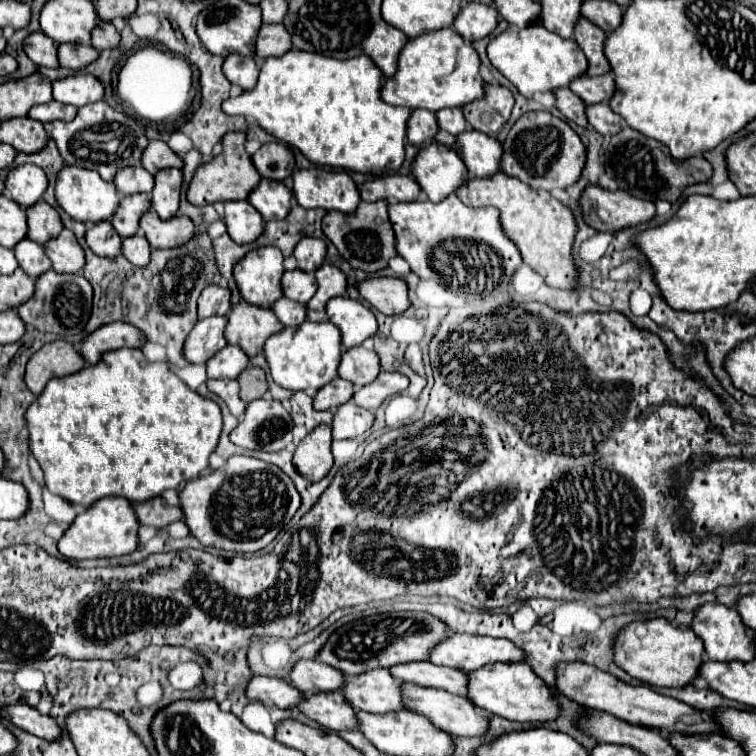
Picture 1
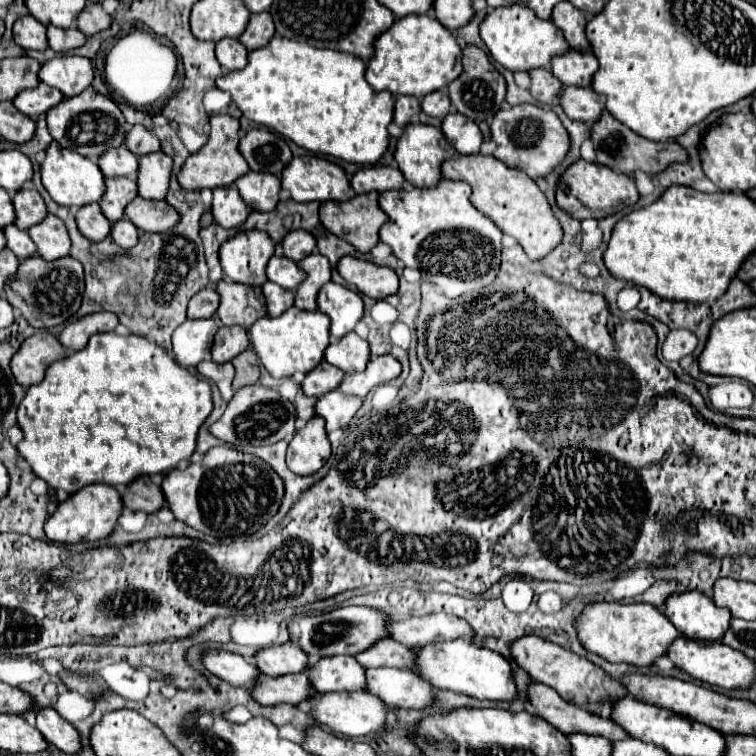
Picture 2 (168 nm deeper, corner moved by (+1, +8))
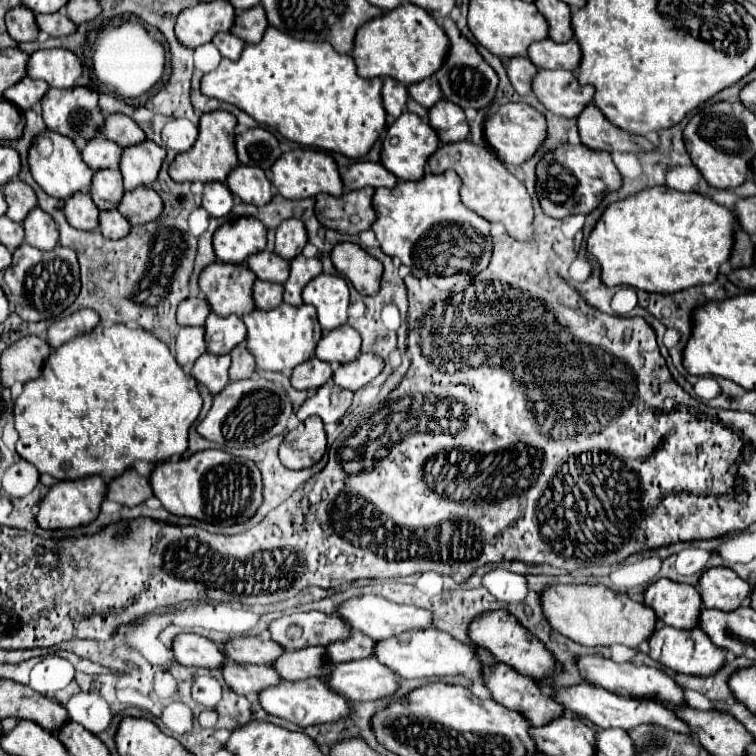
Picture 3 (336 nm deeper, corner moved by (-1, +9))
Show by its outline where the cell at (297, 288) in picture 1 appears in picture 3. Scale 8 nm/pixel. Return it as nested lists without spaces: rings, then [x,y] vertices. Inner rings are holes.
[[[270,248],[250,254],[246,258],[246,264],[256,274],[258,280],[268,280],[276,284],[284,284],[284,280],[288,280],[288,266],[290,266],[288,260],[282,260]]]

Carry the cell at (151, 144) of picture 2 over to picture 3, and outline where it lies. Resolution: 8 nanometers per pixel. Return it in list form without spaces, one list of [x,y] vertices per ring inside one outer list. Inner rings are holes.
[[[120,112],[104,118],[104,126],[100,128],[100,134],[104,134],[104,138],[116,142],[122,148],[142,142],[146,138],[146,134],[140,130],[140,126],[134,120]]]

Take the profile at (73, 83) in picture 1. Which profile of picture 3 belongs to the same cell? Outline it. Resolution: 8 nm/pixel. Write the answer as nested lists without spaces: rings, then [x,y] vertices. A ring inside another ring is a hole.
[[[44,48],[30,54],[26,76],[44,80],[52,88],[72,88],[82,74],[80,60],[64,48]]]

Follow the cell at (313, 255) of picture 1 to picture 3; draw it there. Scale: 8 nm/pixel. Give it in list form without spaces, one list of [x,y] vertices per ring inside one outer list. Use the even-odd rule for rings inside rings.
[[[288,218],[280,222],[274,236],[274,252],[280,258],[284,260],[296,258],[302,252],[304,244],[306,244],[306,230],[298,218]]]

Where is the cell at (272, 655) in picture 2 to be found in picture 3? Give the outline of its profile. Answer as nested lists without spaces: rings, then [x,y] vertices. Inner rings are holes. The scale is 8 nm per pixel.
[[[265,631],[259,636],[236,636],[224,642],[226,658],[240,664],[270,664],[272,658],[278,658],[282,646],[272,642],[270,634]]]

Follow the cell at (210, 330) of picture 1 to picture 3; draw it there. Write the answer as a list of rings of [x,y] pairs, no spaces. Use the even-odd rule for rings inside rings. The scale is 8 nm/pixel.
[[[188,326],[188,328],[180,328],[176,334],[176,362],[180,366],[184,364],[192,364],[196,358],[200,358],[200,354],[206,352],[204,346],[204,328],[202,326]]]

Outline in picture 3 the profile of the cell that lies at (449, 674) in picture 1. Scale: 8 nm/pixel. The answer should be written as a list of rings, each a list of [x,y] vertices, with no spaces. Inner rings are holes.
[[[352,632],[346,640],[334,642],[326,646],[326,656],[330,662],[350,662],[350,660],[362,660],[372,656],[374,650],[372,638],[364,638],[364,634]]]

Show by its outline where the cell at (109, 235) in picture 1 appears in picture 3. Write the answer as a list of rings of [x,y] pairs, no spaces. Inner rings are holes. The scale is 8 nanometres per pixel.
[[[76,192],[66,200],[64,214],[66,214],[66,220],[70,226],[74,226],[78,230],[94,230],[100,210],[92,202],[92,198],[88,198],[88,194]]]

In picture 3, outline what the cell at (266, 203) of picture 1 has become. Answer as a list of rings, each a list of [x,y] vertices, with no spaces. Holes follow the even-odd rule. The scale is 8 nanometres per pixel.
[[[236,166],[228,178],[228,188],[232,190],[232,194],[240,196],[242,202],[246,204],[254,204],[254,206],[264,206],[264,202],[268,202],[268,198],[272,198],[272,184],[266,178],[264,170],[260,170],[258,166]]]

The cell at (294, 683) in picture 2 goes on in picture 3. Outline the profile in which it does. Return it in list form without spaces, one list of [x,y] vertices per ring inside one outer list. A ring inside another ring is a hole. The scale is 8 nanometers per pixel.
[[[226,660],[220,668],[220,674],[224,682],[242,696],[254,696],[264,690],[264,686],[270,686],[272,682],[278,682],[280,676],[276,670],[272,670],[266,664],[238,664],[232,660]]]

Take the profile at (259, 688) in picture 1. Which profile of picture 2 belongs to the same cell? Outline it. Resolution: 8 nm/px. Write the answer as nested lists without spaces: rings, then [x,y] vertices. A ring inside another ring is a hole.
[[[212,649],[204,655],[204,665],[210,673],[214,673],[216,677],[220,677],[222,681],[234,685],[234,687],[244,687],[244,689],[252,689],[256,685],[256,681],[260,679],[260,669],[248,661],[244,661],[244,657],[228,653],[228,651],[218,651]]]

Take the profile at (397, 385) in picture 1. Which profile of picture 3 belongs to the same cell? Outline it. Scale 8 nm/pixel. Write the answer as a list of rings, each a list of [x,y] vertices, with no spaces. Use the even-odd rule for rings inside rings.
[[[374,352],[368,354],[360,354],[356,360],[348,362],[348,364],[340,364],[338,370],[334,370],[332,380],[346,390],[360,390],[362,386],[366,386],[370,380],[374,380],[380,372],[382,372],[382,358]]]

